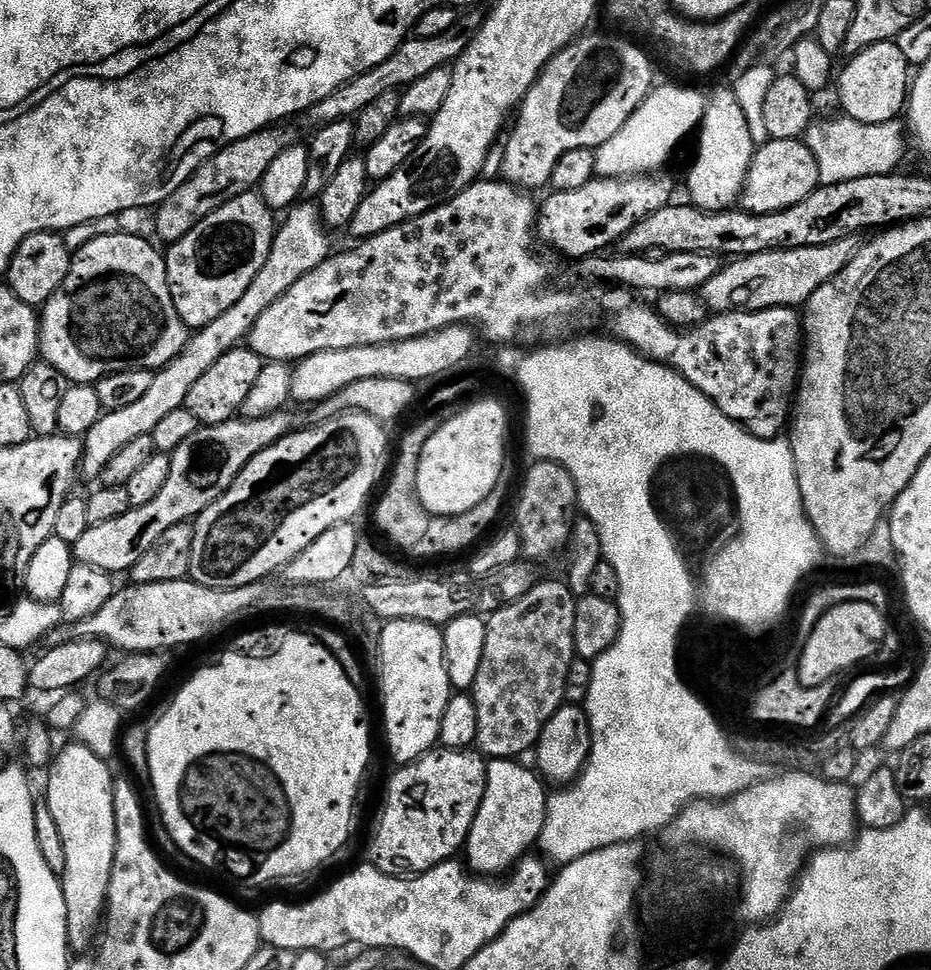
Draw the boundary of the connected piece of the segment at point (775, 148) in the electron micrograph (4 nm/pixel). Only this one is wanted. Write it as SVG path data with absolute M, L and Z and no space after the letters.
M769 139L755 149L752 165L744 182L742 208L753 216L781 212L802 202L802 198L806 198L819 187L818 162L803 139Z

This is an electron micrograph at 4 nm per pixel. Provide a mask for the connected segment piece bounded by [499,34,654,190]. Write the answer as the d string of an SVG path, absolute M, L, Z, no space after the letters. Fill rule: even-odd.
M581 34L572 43L565 46L540 73L534 86L524 95L518 105L518 115L515 117L516 125L507 133L504 144L504 161L500 164L499 175L507 183L521 189L533 190L549 183L554 174L554 165L558 158L570 150L579 148L598 149L638 110L648 93L654 87L652 81L652 60L639 48L639 43L631 44L620 36L588 36Z

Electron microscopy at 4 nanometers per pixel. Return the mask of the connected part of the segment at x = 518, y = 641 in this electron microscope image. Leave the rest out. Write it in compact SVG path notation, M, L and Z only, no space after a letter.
M544 580L533 583L532 589L522 598L518 598L513 604L506 604L498 611L491 613L486 620L486 647L482 649L482 666L478 666L478 678L474 678L474 686L470 690L470 695L474 706L478 710L478 734L476 735L475 747L479 749L485 757L492 760L511 760L523 757L523 752L531 753L540 741L540 732L544 729L544 724L559 710L565 703L566 694L566 674L570 670L572 661L577 659L576 647L574 646L574 614L576 613L577 597L568 589L567 583L560 580Z

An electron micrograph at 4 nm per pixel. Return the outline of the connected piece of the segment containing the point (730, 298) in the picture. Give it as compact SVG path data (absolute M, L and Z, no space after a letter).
M855 239L830 242L826 246L780 248L776 252L763 252L741 256L725 263L699 289L709 313L757 312L767 308L796 308L807 304L814 290L834 278L852 260L858 247Z

